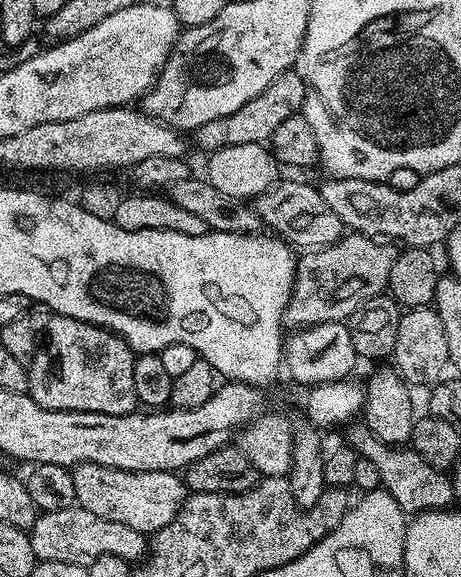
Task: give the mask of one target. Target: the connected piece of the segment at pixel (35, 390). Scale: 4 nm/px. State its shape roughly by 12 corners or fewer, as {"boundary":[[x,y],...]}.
{"boundary":[[53,315],[27,366],[48,409],[139,405],[124,337]]}

